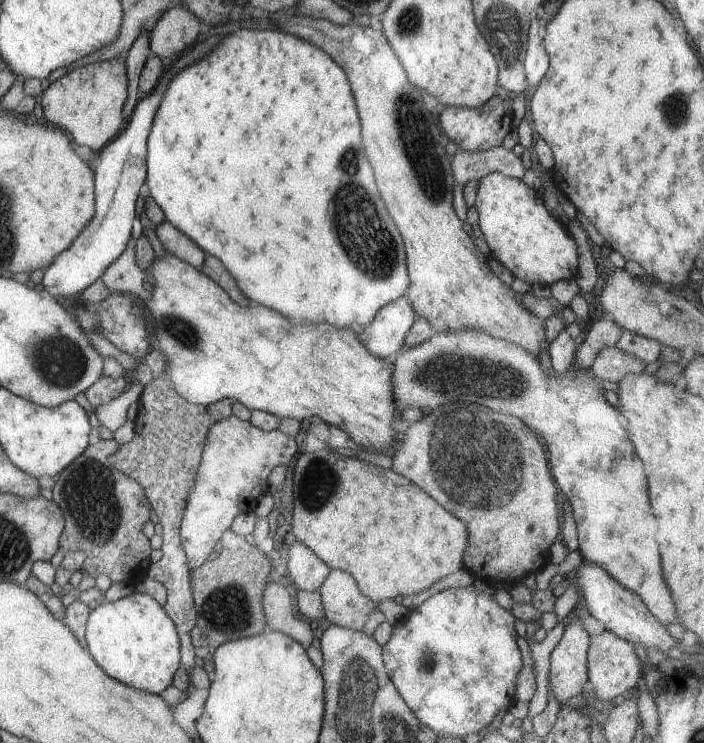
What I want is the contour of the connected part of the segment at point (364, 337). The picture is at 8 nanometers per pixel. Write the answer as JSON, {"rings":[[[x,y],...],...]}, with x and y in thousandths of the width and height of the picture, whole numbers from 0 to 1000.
{"rings":[[[574,396],[544,412],[517,447],[509,451],[510,459],[533,480],[547,482],[572,466],[580,443],[592,429],[578,402]]]}

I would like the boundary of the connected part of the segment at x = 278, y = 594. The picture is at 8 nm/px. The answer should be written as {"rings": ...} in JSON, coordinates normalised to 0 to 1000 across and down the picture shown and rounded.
{"rings":[[[381,782],[374,794],[372,813],[379,840],[386,849],[413,856],[433,873],[443,867],[440,837],[423,824],[415,793]]]}

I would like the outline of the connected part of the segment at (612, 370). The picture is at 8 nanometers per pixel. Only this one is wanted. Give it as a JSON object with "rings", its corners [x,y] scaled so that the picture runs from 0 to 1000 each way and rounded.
{"rings":[[[868,466],[852,471],[839,497],[851,513],[866,511],[878,515],[889,503],[912,502],[919,491],[909,480]]]}

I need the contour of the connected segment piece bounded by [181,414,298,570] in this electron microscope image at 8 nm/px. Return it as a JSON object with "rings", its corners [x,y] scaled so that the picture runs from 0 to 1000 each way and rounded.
{"rings":[[[331,557],[310,567],[297,576],[288,603],[288,612],[277,641],[276,651],[268,659],[266,680],[257,700],[257,731],[266,746],[267,762],[274,767],[290,759],[295,748],[310,736],[315,720],[327,712],[327,707],[339,692],[361,689],[365,670],[372,665],[372,657],[379,653],[385,664],[401,658],[406,642],[408,622],[423,608],[419,588],[403,584],[396,576],[376,580],[361,573],[357,567],[341,565]]]}

